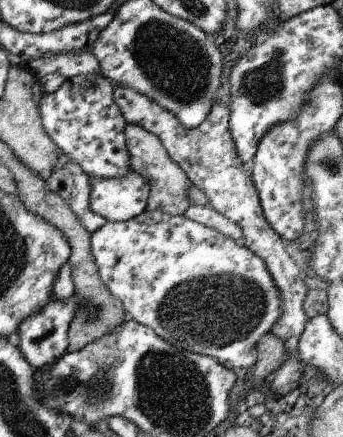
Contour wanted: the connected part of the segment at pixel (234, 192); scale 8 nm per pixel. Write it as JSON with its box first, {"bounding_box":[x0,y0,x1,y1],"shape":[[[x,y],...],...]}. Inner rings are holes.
{"bounding_box":[113,83,309,397],"shape":[[[116,83],[113,98],[128,124],[140,126],[160,138],[169,156],[182,168],[189,181],[205,193],[208,205],[218,213],[225,215],[230,221],[237,223],[243,231],[241,241],[252,253],[264,261],[270,277],[279,289],[281,299],[281,314],[270,332],[283,341],[285,353],[287,353],[282,365],[265,377],[264,383],[267,389],[264,391],[271,391],[280,397],[290,393],[292,389],[298,387],[302,379],[299,339],[308,318],[304,314],[302,304],[309,290],[306,280],[309,273],[300,271],[294,260],[286,253],[285,241],[272,229],[264,217],[250,165],[244,164],[240,159],[229,130],[229,107],[221,103],[220,99],[216,100],[200,125],[194,129],[186,129],[178,123],[176,115],[135,89]]]}

